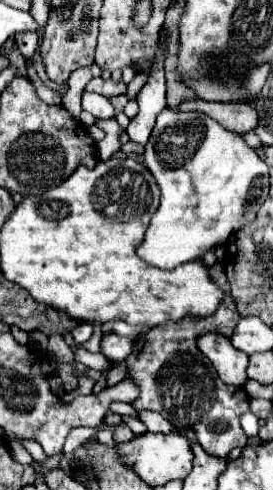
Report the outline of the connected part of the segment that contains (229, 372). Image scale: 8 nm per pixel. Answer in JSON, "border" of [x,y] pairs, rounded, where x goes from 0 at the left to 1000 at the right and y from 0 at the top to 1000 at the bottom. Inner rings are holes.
{"border":[[[755,680],[725,692],[725,704],[733,704],[733,716],[769,733],[769,741],[784,745],[784,753],[799,757],[821,782],[864,786],[864,790],[901,786],[908,724],[894,724],[886,716],[864,716],[864,708],[850,708],[835,688]]]}

